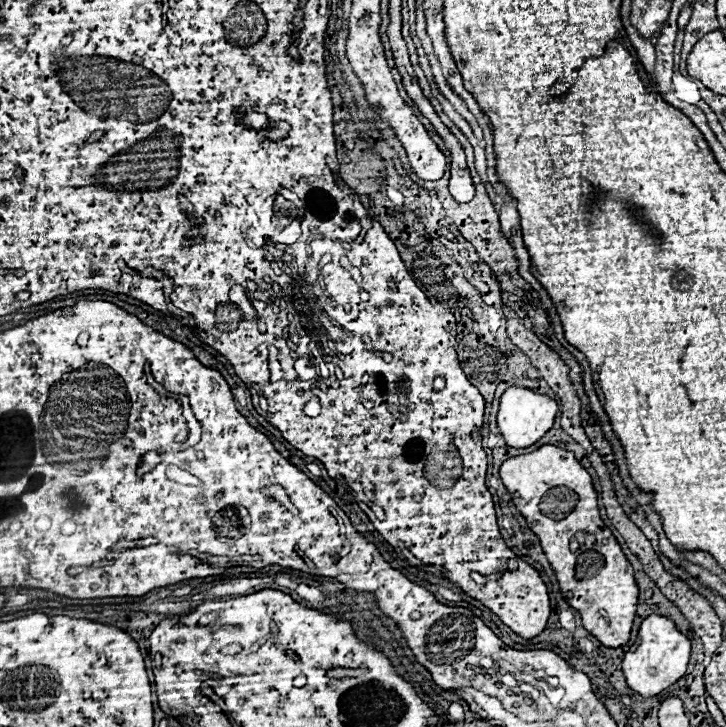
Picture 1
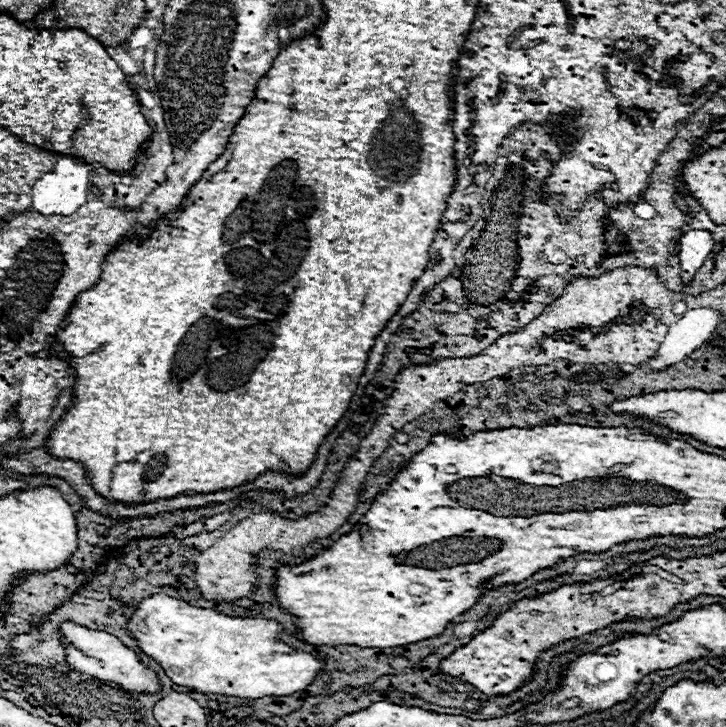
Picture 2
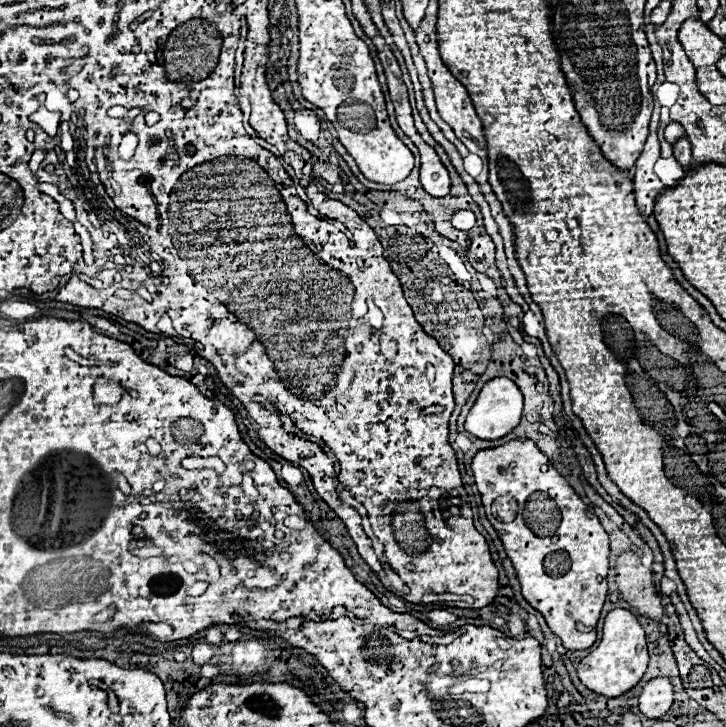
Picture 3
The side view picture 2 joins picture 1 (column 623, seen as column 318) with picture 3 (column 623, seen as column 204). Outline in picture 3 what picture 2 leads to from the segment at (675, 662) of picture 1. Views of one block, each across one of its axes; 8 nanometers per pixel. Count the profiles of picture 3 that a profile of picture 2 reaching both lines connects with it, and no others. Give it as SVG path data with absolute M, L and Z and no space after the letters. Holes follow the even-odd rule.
M614 608L604 618L604 636L594 652L590 652L578 666L578 678L596 694L618 698L632 690L644 676L648 666L646 634L630 610Z

